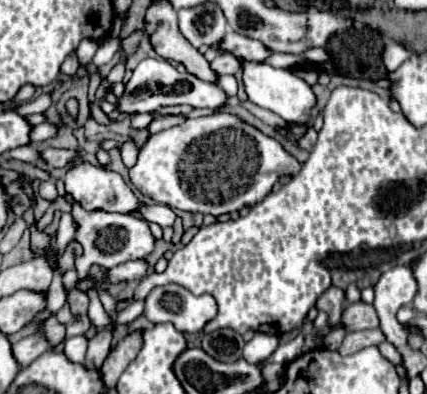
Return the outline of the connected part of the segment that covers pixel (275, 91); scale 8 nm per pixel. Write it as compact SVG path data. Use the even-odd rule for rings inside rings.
M245 61L241 63L243 63L243 81L245 81L249 101L277 113L289 123L309 123L311 113L317 105L317 97L309 83L305 83L301 77L297 77L287 69L275 69L265 63L245 63Z

